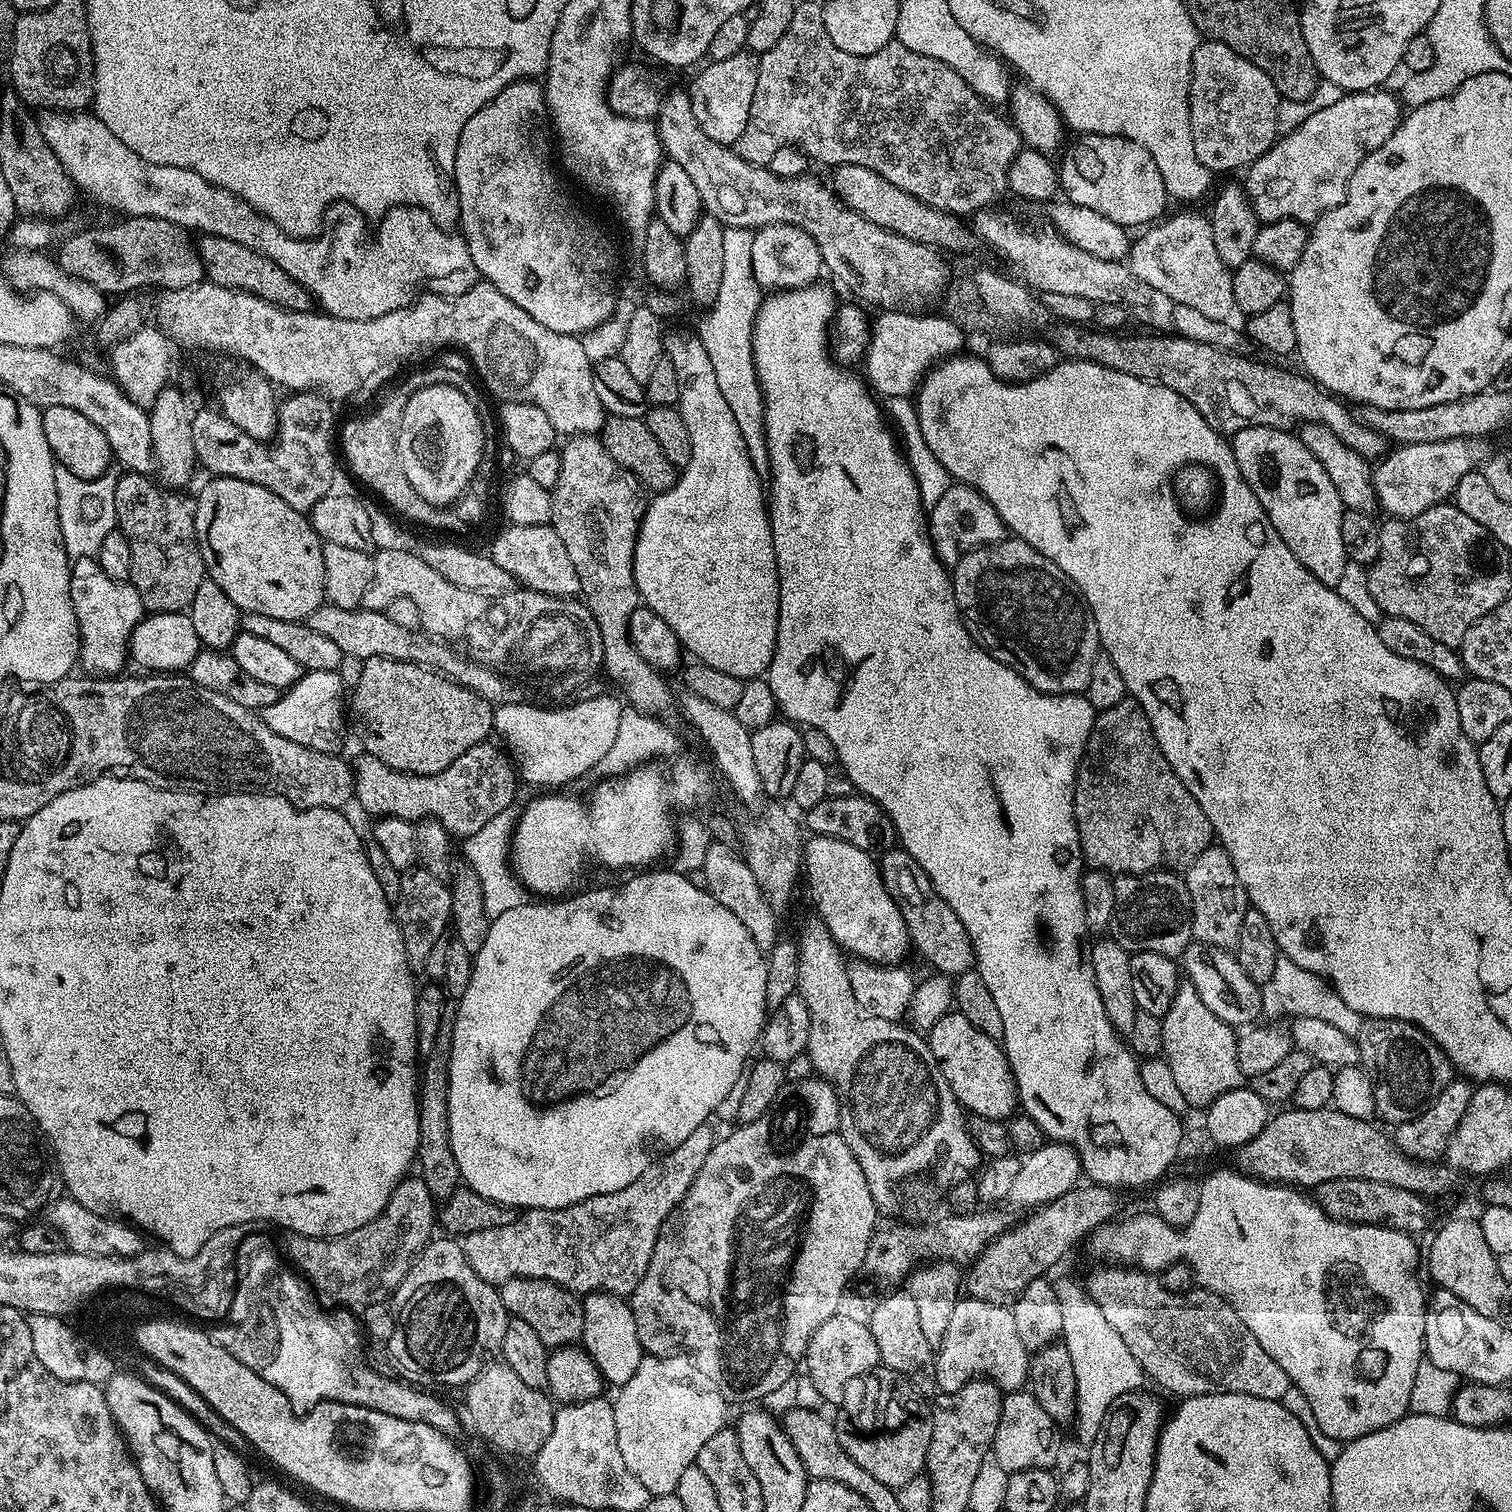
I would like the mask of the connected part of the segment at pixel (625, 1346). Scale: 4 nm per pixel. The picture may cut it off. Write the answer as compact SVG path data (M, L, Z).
M590 1292L583 1297L582 1303L584 1305L582 1348L591 1356L601 1372L605 1385L621 1386L628 1383L646 1355L638 1338L638 1326L634 1326L629 1301L610 1292Z

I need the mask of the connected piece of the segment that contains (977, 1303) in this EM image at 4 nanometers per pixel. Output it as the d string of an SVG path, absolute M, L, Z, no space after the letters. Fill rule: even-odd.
M961 1298L956 1301L954 1314L950 1314L950 1323L946 1325L946 1334L935 1349L936 1387L941 1393L962 1390L969 1380L983 1378L992 1381L1005 1393L1015 1392L1025 1387L1028 1378L1030 1349L1018 1338L1018 1329L1014 1323L1011 1307L985 1300Z

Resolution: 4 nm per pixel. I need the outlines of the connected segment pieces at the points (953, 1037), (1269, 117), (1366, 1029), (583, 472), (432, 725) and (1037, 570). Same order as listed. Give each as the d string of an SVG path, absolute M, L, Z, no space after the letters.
M950 1010L934 1026L927 1029L930 1054L942 1070L942 1078L950 1082L961 1108L972 1116L1007 1121L1017 1111L1018 1097L1014 1074L1006 1058L1001 1041L982 1034L961 1012Z
M1210 39L1197 44L1192 59L1188 105L1190 130L1194 134L1194 154L1198 154L1198 162L1202 162L1202 166L1206 166L1214 174L1232 172L1235 168L1247 169L1259 156L1268 153L1278 139L1276 115L1281 99L1280 91L1276 89L1274 82L1270 82L1270 74L1266 74L1266 70L1258 70L1258 66L1242 58L1242 54L1234 54L1230 46Z
M1365 1019L1358 1043L1363 1067L1368 1070L1376 1068L1373 1090L1375 1115L1381 1116L1385 1125L1395 1126L1412 1120L1454 1079L1454 1069L1447 1054L1409 1020Z
M595 435L574 436L567 441L565 448L559 449L562 458L562 474L558 474L558 486L551 488L552 493L552 527L556 529L558 538L562 538L562 546L566 546L566 554L570 554L570 562L574 562L574 570L578 570L578 582L583 603L592 611L602 634L602 654L604 655L603 671L609 672L613 680L624 691L623 699L639 712L651 716L667 717L667 712L674 708L674 696L668 689L661 673L638 654L632 637L628 634L630 618L634 610L641 607L640 592L634 580L634 550L636 539L640 533L640 524L644 520L646 507L646 489L640 479L627 472L622 465L614 462L608 453L603 439Z
M381 656L364 661L362 678L358 678L358 686L350 692L350 712L351 715L352 712L356 715L356 720L360 723L363 751L378 758L386 766L413 776L438 774L446 770L446 766L462 758L462 754L466 754L470 746L485 743L494 732L493 711L493 705L478 694L474 694L474 690L454 683L431 668Z
M1005 538L997 544L984 544L981 548L973 548L971 552L965 554L965 556L954 565L950 575L952 577L954 598L960 611L960 617L964 619L964 625L967 626L971 636L973 636L993 658L1006 666L1010 666L1010 670L1014 670L1029 686L1039 692L1045 692L1046 694L1087 693L1088 683L1090 682L1090 669L1093 668L1096 657L1101 655L1102 652L1098 626L1094 622L1092 613L1088 610L1088 605L1084 603L1084 597L1081 596L1078 589L1076 589L1076 584L1053 560L1046 558L1042 554L1038 554L1038 550L1034 550L1034 546L1030 546L1025 540Z

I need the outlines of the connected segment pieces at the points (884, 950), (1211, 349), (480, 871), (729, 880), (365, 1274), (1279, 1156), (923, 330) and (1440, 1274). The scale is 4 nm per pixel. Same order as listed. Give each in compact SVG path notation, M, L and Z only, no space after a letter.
M809 835L802 848L802 868L806 873L806 884L808 880L812 904L816 907L815 915L828 927L837 945L846 952L854 952L852 954L855 957L869 960L871 964L896 966L901 963L900 958L910 946L908 927L900 913L900 905L882 882L879 863L874 856L872 860L871 854L873 855L871 851L854 846L845 840Z
M1064 324L1056 332L1054 347L1061 357L1089 360L1110 370L1118 370L1122 374L1130 374L1134 378L1174 390L1174 394L1186 398L1186 402L1190 402L1190 406L1194 406L1194 410L1206 418L1208 425L1221 434L1235 434L1250 426L1292 430L1301 424L1321 424L1334 430L1334 434L1338 434L1338 438L1342 438L1350 450L1358 450L1358 454L1370 462L1385 455L1386 441L1381 432L1368 428L1351 412L1353 409L1347 403L1299 371L1287 372L1284 368L1271 368L1256 360L1243 360L1243 355L1223 352L1221 348L1181 336L1124 335L1128 334Z
M515 807L502 810L502 814L494 814L478 834L467 837L463 841L466 864L473 868L482 882L483 899L486 914L490 917L506 914L506 910L514 910L514 906L529 903L530 892L521 883L521 877L513 871L513 865L508 860L508 852L513 847L513 832L516 829L518 813Z
M712 843L710 850L706 850L706 862L702 869L703 876L703 887L707 888L718 902L722 902L722 906L726 906L726 910L730 910L730 914L734 914L734 918L738 918L738 922L742 922L742 926L746 926L746 930L750 930L760 951L765 954L771 952L778 939L778 933L776 933L778 912L772 907L769 900L764 899L762 890L758 886L758 878L754 878L743 855L736 848Z
M412 1174L401 1180L394 1194L390 1194L382 1214L366 1222L366 1226L358 1226L358 1230L345 1236L289 1235L286 1256L295 1271L321 1297L329 1296L336 1303L333 1305L348 1310L363 1310L371 1304L385 1303L395 1293L412 1268L413 1260L433 1239L434 1233L428 1229L432 1220L434 1224L434 1201L430 1190L426 1190L419 1175Z
M1329 1106L1322 1110L1302 1110L1289 1107L1289 1112L1273 1115L1265 1128L1252 1141L1235 1149L1235 1167L1239 1171L1265 1182L1285 1186L1315 1189L1327 1180L1369 1180L1402 1186L1414 1194L1437 1198L1452 1192L1462 1180L1461 1173L1447 1162L1425 1162L1401 1152L1393 1137L1375 1128L1373 1121L1354 1118Z
M886 310L870 328L868 349L863 368L869 387L887 399L911 397L918 389L924 376L940 363L963 351L965 331L945 315L920 316L908 310Z
M1460 1216L1457 1220L1442 1224L1435 1229L1436 1237L1428 1248L1429 1274L1437 1280L1435 1283L1439 1287L1462 1298L1466 1306L1474 1306L1474 1310L1486 1312L1493 1318L1499 1317L1499 1312L1504 1308L1504 1299L1508 1296L1508 1284L1500 1273L1501 1261L1492 1253L1490 1246L1486 1246L1479 1219L1467 1220Z

